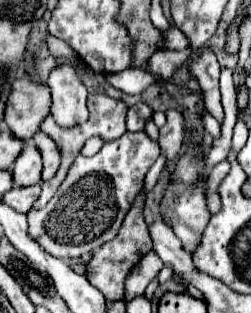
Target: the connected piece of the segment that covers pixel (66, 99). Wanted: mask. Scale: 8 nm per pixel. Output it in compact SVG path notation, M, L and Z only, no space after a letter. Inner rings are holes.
M69 64L57 66L47 80L53 106L51 116L61 128L73 128L89 118L87 112L87 88L83 86L77 70Z

